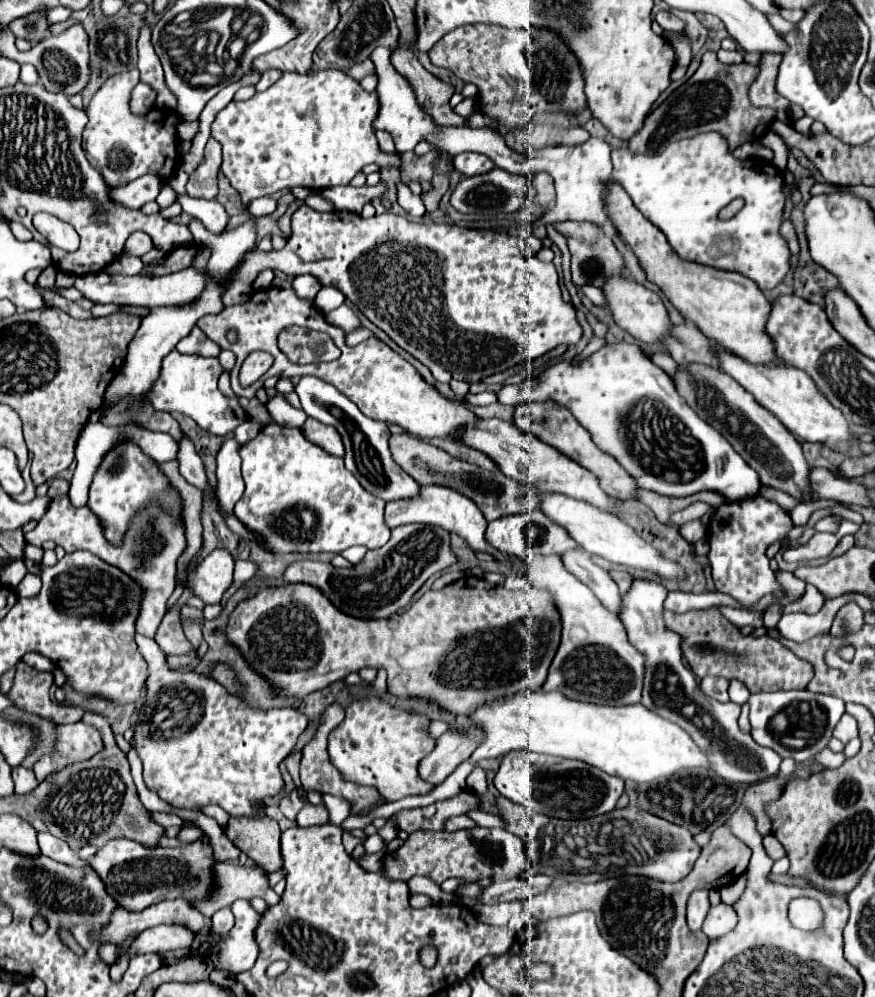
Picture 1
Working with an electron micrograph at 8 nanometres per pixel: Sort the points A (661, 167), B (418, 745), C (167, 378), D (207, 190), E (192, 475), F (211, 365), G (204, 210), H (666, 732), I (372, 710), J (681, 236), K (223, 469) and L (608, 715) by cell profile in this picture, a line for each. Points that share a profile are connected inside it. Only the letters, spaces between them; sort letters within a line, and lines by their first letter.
A J
B I
C F
D
E
G
H L
K

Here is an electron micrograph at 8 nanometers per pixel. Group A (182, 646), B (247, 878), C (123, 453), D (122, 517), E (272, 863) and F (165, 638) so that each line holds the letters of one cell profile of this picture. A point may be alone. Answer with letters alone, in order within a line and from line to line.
A F
B
C D
E

